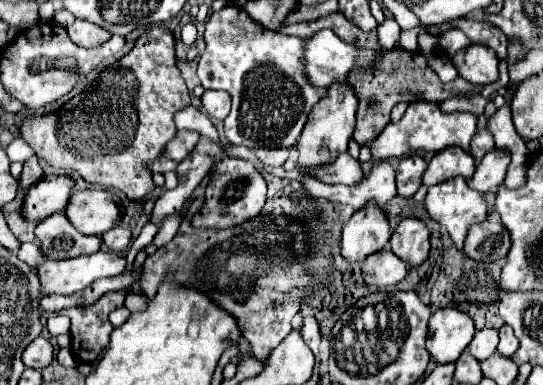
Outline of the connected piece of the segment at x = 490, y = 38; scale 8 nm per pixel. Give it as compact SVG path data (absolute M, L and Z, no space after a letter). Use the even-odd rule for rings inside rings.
M459 20L457 28L463 30L471 42L493 48L499 60L503 60L503 34L499 28L493 28L489 24L479 24L475 20Z

